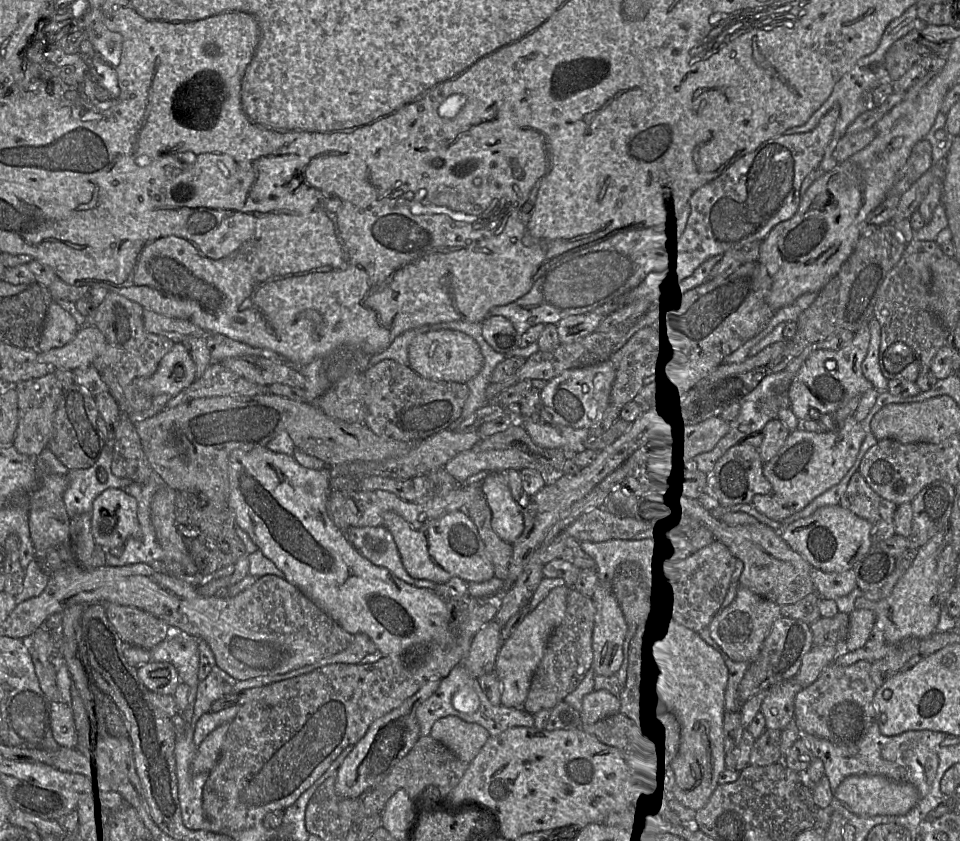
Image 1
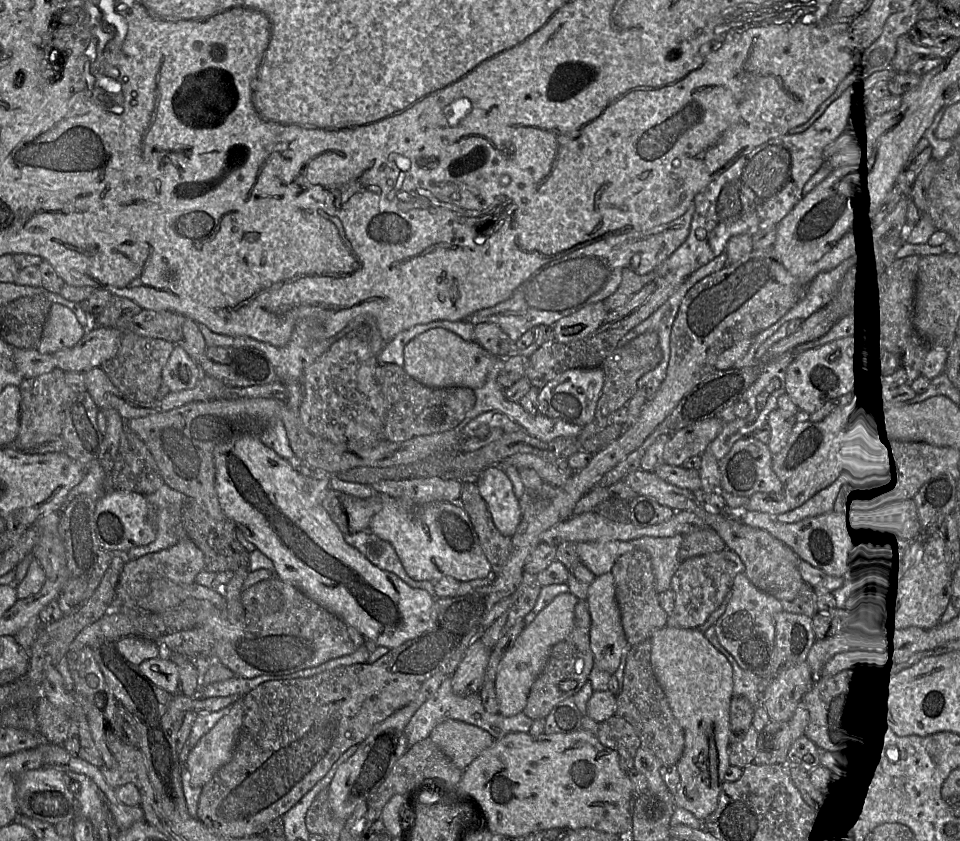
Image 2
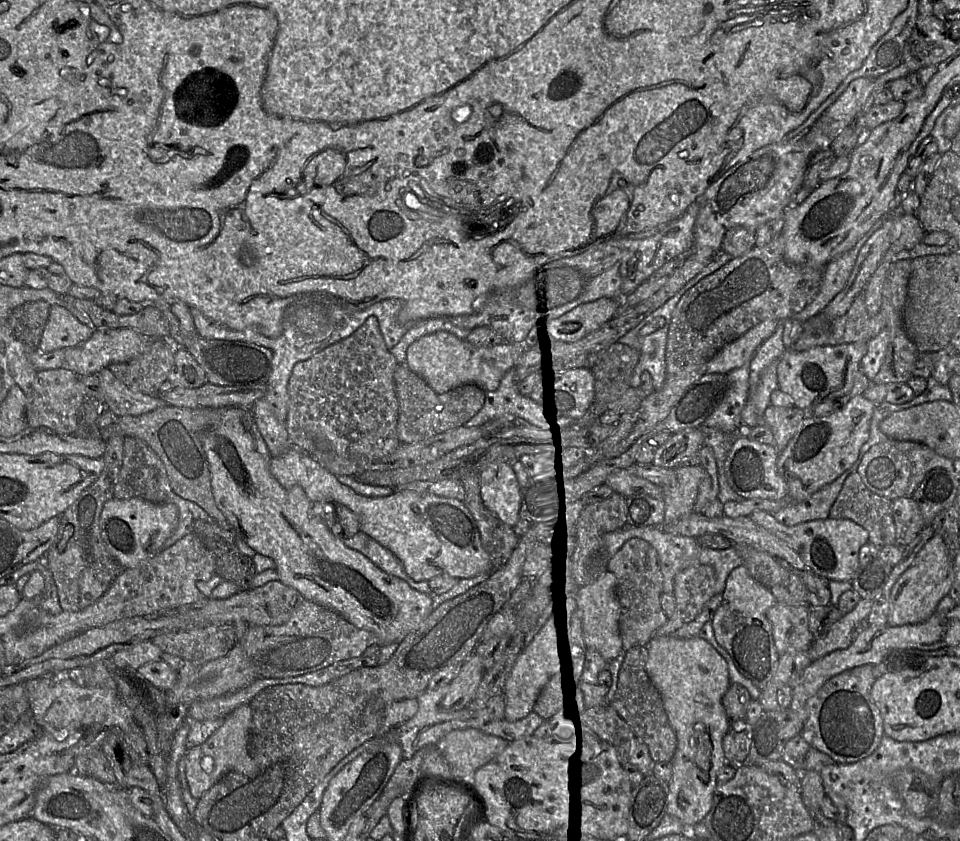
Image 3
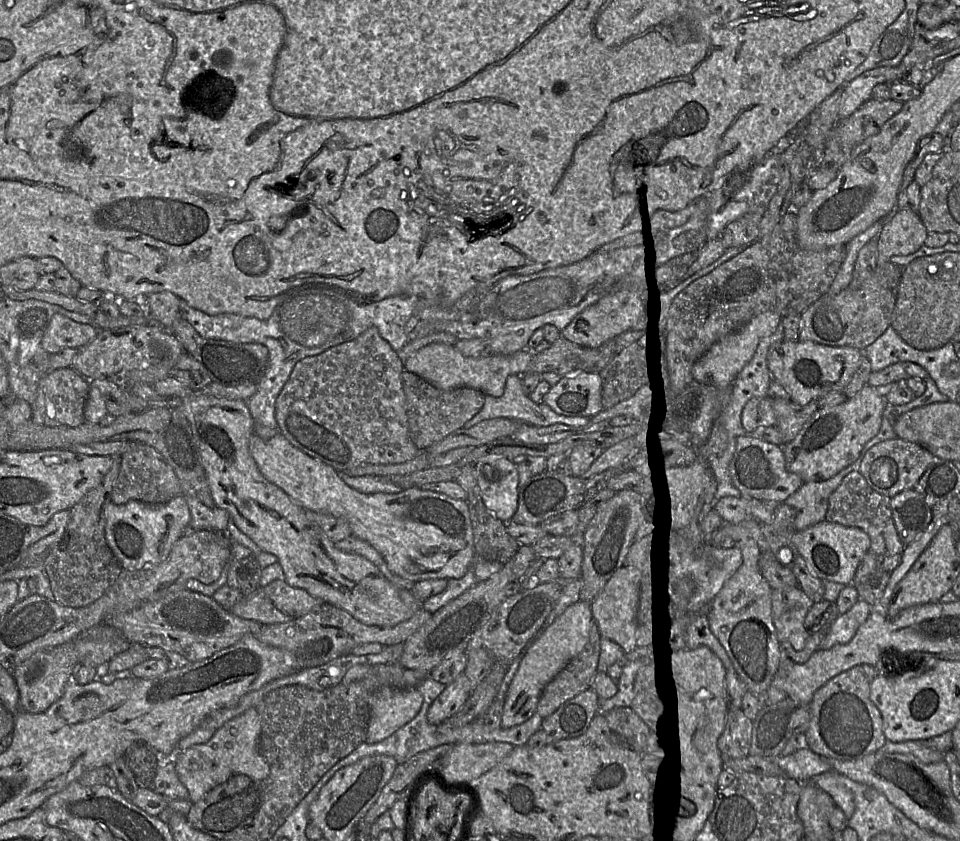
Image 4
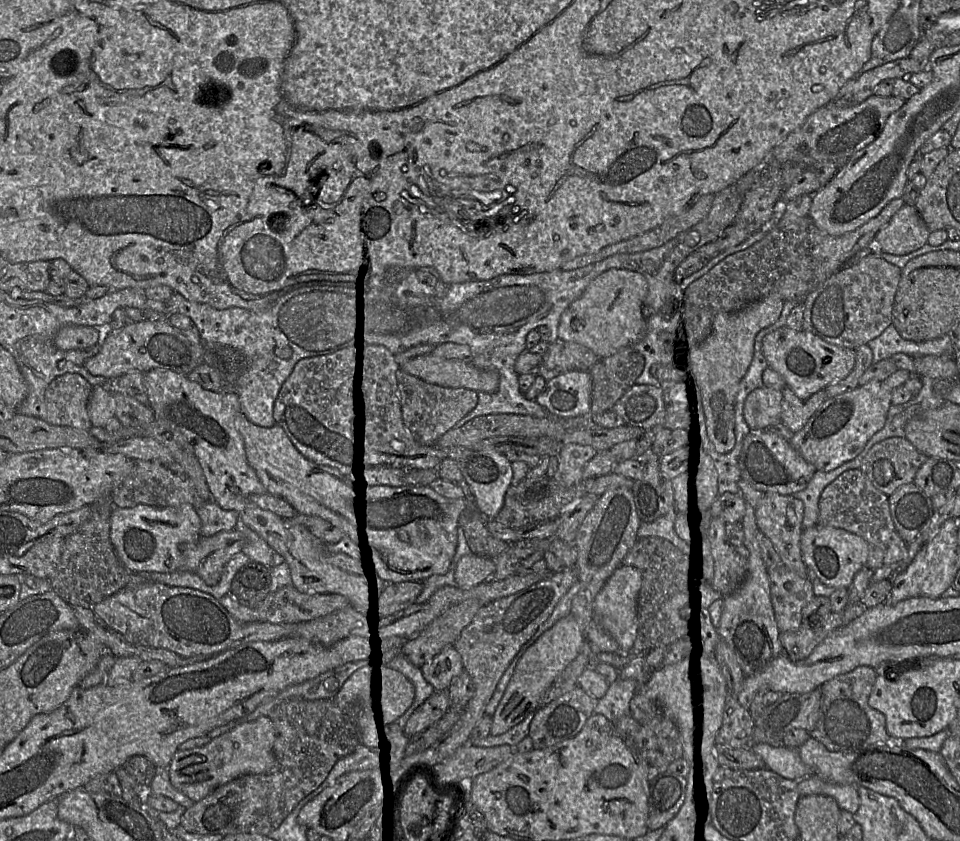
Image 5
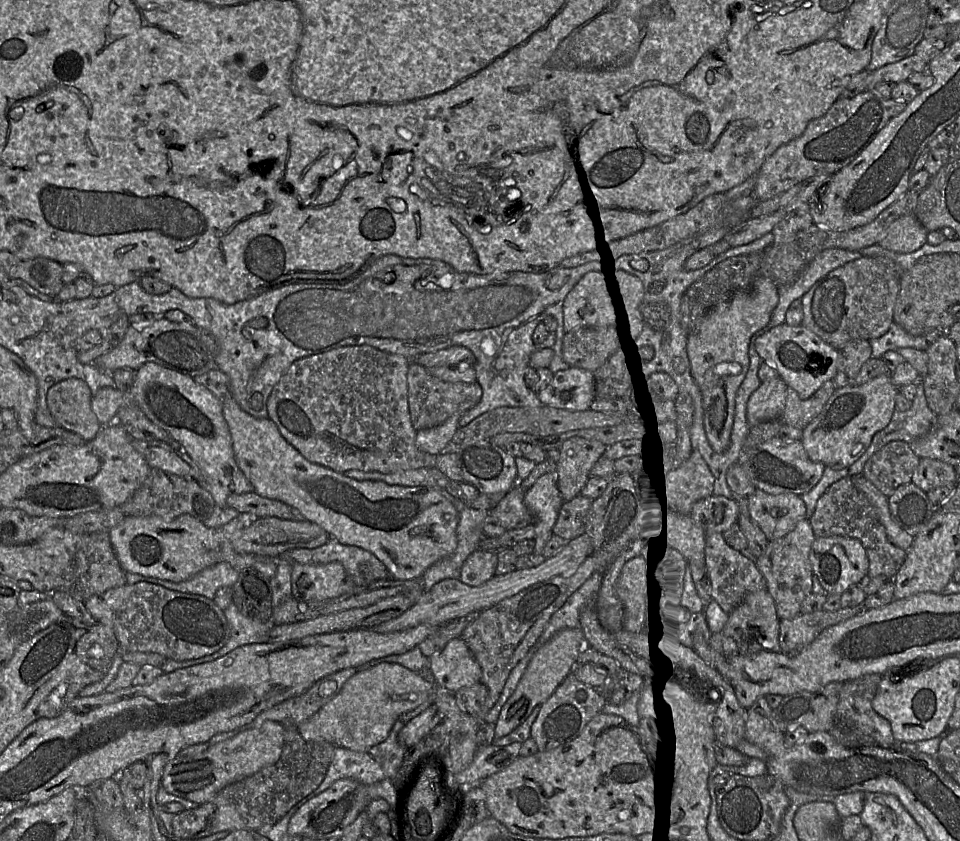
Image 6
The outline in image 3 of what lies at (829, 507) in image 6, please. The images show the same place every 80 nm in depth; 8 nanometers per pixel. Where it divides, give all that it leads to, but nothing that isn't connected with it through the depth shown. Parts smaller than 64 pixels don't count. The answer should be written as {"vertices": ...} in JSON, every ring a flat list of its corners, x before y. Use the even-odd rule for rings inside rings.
{"vertices":[[858,472,851,473,845,480,843,487,830,510,830,518,850,519,865,528,869,533,869,541,883,548,896,544,896,527,892,514,892,501,869,490]]}

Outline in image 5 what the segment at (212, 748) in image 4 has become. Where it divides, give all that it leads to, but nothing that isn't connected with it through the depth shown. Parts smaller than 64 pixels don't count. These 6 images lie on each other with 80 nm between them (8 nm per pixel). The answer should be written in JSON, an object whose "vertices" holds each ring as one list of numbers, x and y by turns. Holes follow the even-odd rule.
{"vertices":[[259,717,236,726,204,746,185,751,177,750,168,766,170,782,177,790,198,802,217,787,240,776,268,772,275,763,274,740,275,728,269,717]]}

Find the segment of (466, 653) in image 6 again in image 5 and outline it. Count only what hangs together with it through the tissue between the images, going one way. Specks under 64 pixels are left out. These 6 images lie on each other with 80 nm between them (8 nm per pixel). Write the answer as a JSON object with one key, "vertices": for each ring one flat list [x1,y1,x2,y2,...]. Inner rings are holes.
{"vertices":[[454,645,443,648,421,670,436,692,447,691,452,680,465,671,462,656]]}

